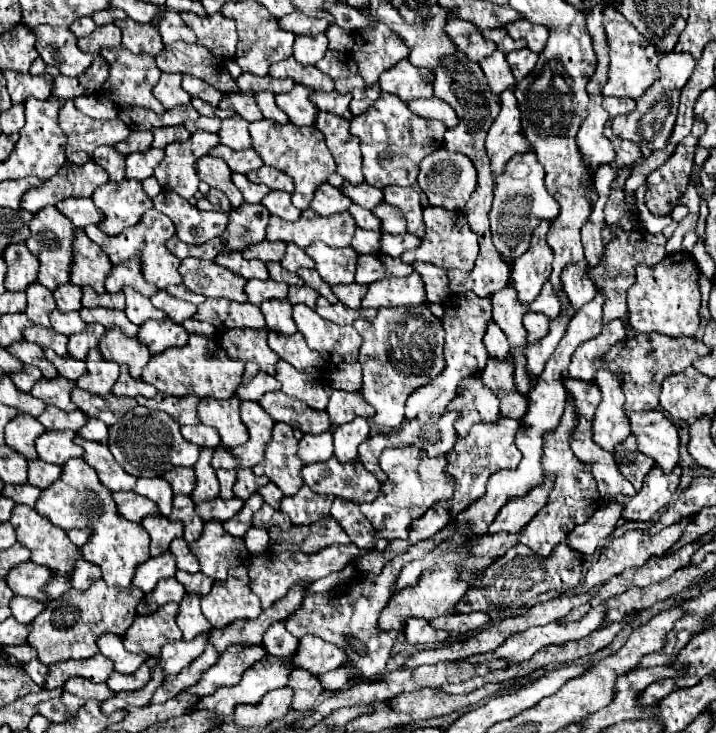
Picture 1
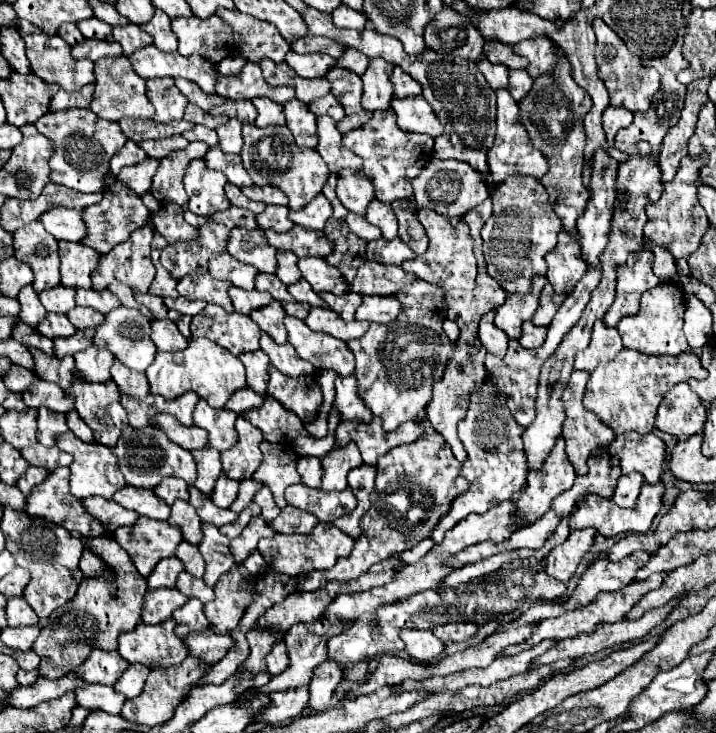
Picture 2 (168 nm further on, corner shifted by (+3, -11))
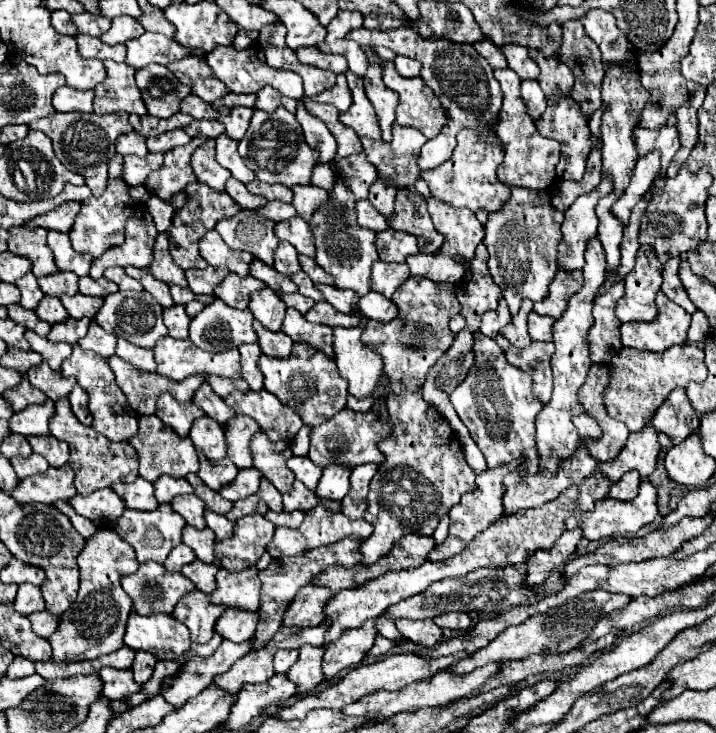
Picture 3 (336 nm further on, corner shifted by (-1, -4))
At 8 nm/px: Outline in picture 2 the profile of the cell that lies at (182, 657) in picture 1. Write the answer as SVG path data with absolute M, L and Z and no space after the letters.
M206 629L200 635L188 635L184 639L184 647L188 649L190 657L196 657L208 665L220 661L220 655L232 647L232 639L228 639L228 635L216 635L212 629Z

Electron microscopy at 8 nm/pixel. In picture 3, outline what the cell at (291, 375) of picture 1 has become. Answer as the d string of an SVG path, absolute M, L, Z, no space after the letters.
M296 342L292 348L290 358L272 358L272 356L260 356L258 368L264 376L264 388L278 396L282 404L292 408L306 426L316 426L326 420L330 420L336 412L346 408L348 398L348 382L340 376L336 362L332 356L324 354L322 350L316 350L308 344Z

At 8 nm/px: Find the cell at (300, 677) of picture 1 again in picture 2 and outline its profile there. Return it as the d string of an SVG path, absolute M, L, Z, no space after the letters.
M320 663L314 669L314 675L310 679L310 707L320 711L324 707L328 707L334 689L338 687L338 683L342 681L342 671L340 667L336 667L336 663Z

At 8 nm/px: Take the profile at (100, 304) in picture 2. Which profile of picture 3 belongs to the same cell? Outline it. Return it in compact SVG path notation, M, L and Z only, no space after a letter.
M90 276L80 278L78 286L80 286L80 292L82 292L82 294L86 294L86 296L100 296L100 298L106 298L108 294L112 294L112 292L118 290L118 286L116 286L114 282L110 282L110 280L106 280L106 278L94 280L94 278L90 278Z

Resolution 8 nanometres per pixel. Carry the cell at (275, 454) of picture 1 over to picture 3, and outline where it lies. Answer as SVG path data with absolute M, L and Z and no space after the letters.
M256 432L256 436L252 436L250 442L250 452L254 456L254 466L262 472L262 476L266 480L270 480L278 492L288 492L294 484L294 476L292 472L288 472L286 460L292 456L288 444L284 442L270 442L268 436L264 436L262 432Z

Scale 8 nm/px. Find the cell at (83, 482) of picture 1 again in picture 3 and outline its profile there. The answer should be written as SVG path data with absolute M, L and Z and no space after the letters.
M68 464L64 468L48 468L38 476L24 478L12 490L12 498L20 504L24 502L54 504L56 500L68 500L70 494L76 494L76 488L74 488L74 470Z

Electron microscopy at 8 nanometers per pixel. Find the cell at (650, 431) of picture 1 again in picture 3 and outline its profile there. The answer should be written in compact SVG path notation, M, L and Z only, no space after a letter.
M646 426L640 432L634 432L628 436L624 452L620 452L618 460L602 462L598 470L610 482L618 482L622 474L626 474L628 470L638 470L640 476L650 476L656 468L658 452L660 452L658 434L654 428Z

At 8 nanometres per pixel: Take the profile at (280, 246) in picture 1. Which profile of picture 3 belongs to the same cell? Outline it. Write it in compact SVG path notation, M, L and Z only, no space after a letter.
M240 210L238 214L220 220L216 230L230 248L246 250L254 258L260 258L272 266L274 250L278 246L272 220L260 216L254 210Z

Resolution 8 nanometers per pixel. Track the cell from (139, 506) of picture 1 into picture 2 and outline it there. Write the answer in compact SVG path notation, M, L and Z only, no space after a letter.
M88 497L88 499L84 499L84 507L88 507L90 515L100 519L100 523L104 527L108 527L108 531L132 525L140 517L140 515L136 515L136 511L120 507L112 499L108 501L108 499L100 499L100 497Z

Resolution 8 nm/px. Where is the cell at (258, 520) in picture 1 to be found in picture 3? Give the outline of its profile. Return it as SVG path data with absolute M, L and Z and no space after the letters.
M260 514L242 516L236 522L232 538L216 540L214 556L218 566L226 568L228 572L252 568L266 552L266 546L272 540L274 530L274 524L264 520L264 516Z

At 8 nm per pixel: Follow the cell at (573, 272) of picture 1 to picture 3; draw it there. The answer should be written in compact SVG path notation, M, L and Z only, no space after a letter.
M602 176L602 182L588 194L576 198L576 202L568 208L562 222L562 242L558 246L560 252L560 268L578 270L584 266L584 250L592 236L598 230L598 216L594 212L598 200L610 194L614 182L610 176Z

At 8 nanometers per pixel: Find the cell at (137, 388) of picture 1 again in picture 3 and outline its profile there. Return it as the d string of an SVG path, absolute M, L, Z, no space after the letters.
M118 338L118 346L116 346L116 354L130 362L134 368L144 368L146 372L156 372L156 360L154 360L154 352L134 346L130 344L126 338Z

